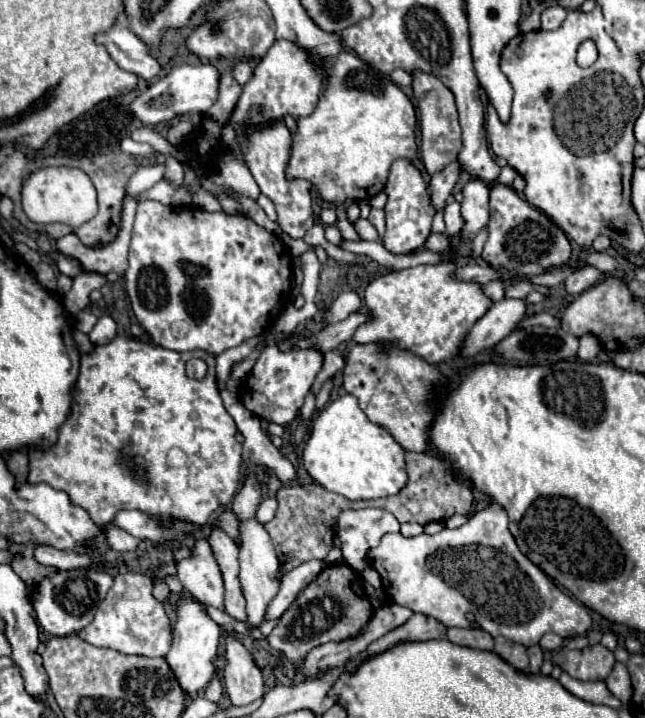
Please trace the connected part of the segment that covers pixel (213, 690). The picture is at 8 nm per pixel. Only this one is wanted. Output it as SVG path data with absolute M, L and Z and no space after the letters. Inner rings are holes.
M214 677L214 679L210 681L210 685L206 687L204 695L206 695L206 699L210 699L210 701L220 701L220 697L222 697L222 683L220 683L218 677Z

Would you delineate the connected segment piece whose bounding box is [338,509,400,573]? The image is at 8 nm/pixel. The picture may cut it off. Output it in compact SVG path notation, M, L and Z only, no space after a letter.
M384 509L342 511L338 515L338 539L344 561L356 573L362 573L362 559L366 559L366 553L378 545L382 535L392 531L400 531L400 523Z

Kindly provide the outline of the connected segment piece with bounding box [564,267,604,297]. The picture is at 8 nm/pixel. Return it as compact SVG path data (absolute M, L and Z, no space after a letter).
M582 267L582 269L578 269L576 273L572 273L572 275L564 281L566 293L576 297L576 295L580 295L582 291L586 291L590 285L598 283L602 277L604 277L604 273L600 273L598 269L594 269L594 267Z

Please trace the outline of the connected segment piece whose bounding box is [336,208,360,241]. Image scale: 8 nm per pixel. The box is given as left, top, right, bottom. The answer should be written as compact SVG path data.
M338 208L336 210L338 228L342 233L342 237L346 240L359 241L360 238L354 229L353 224L347 219L346 211L343 208Z

